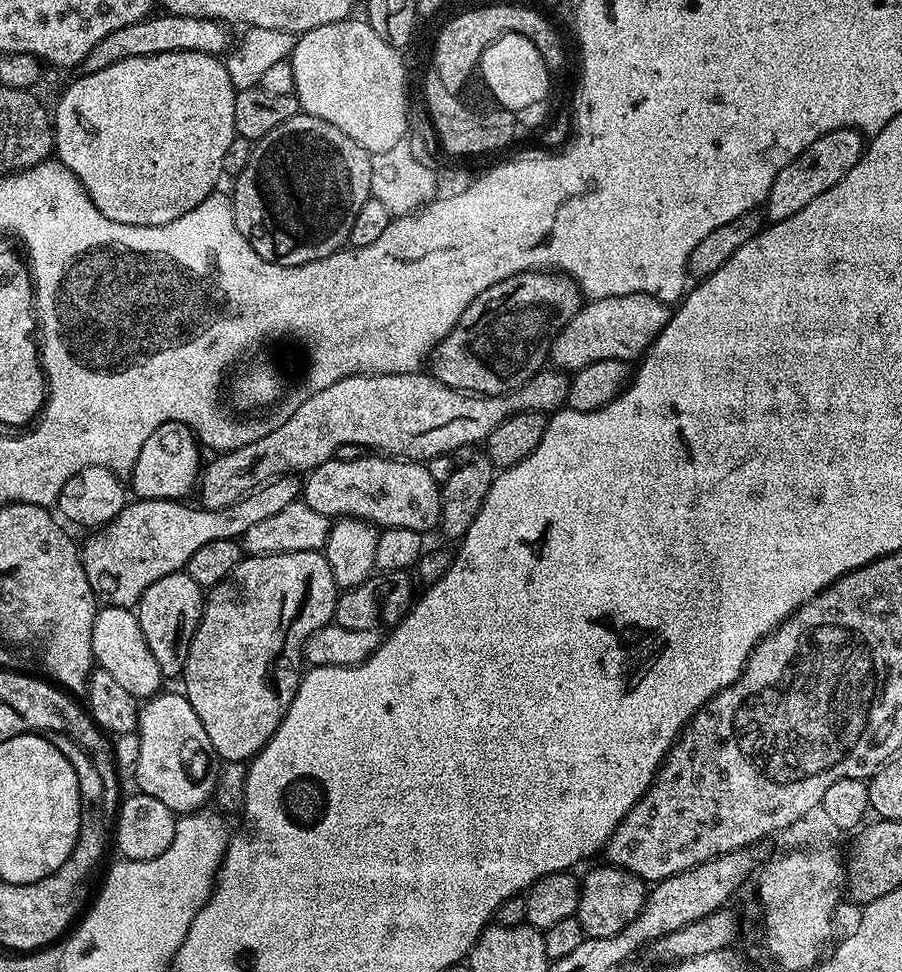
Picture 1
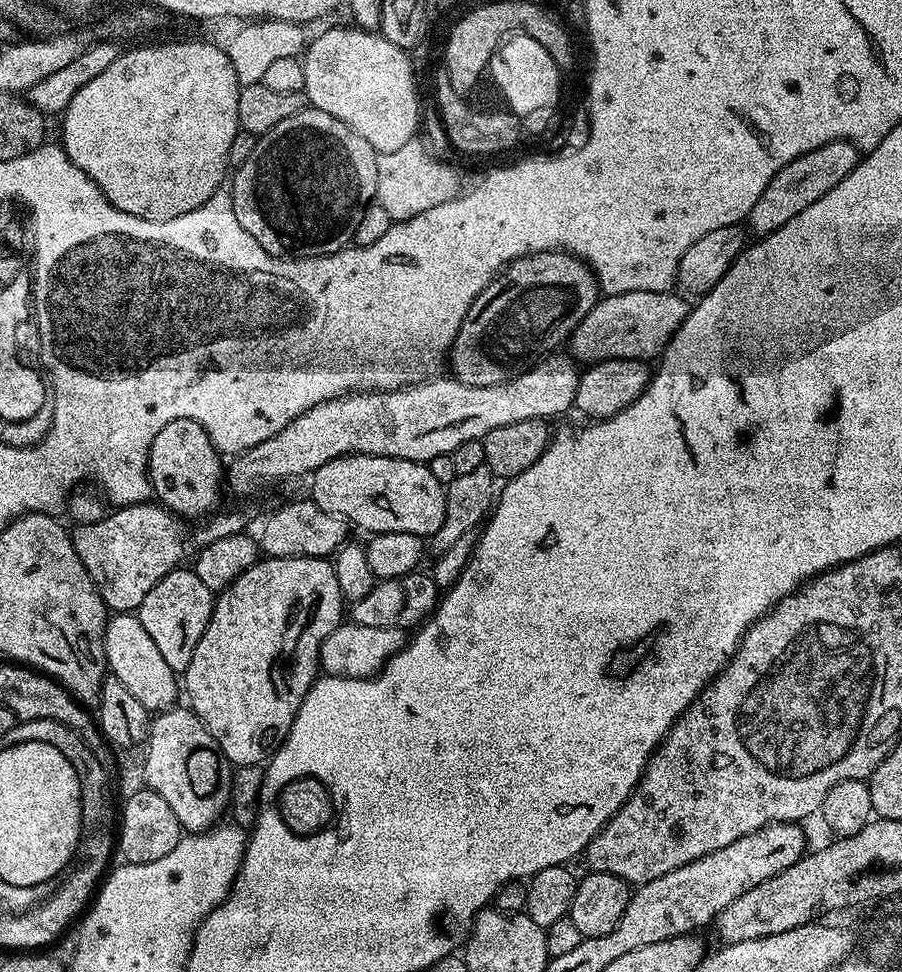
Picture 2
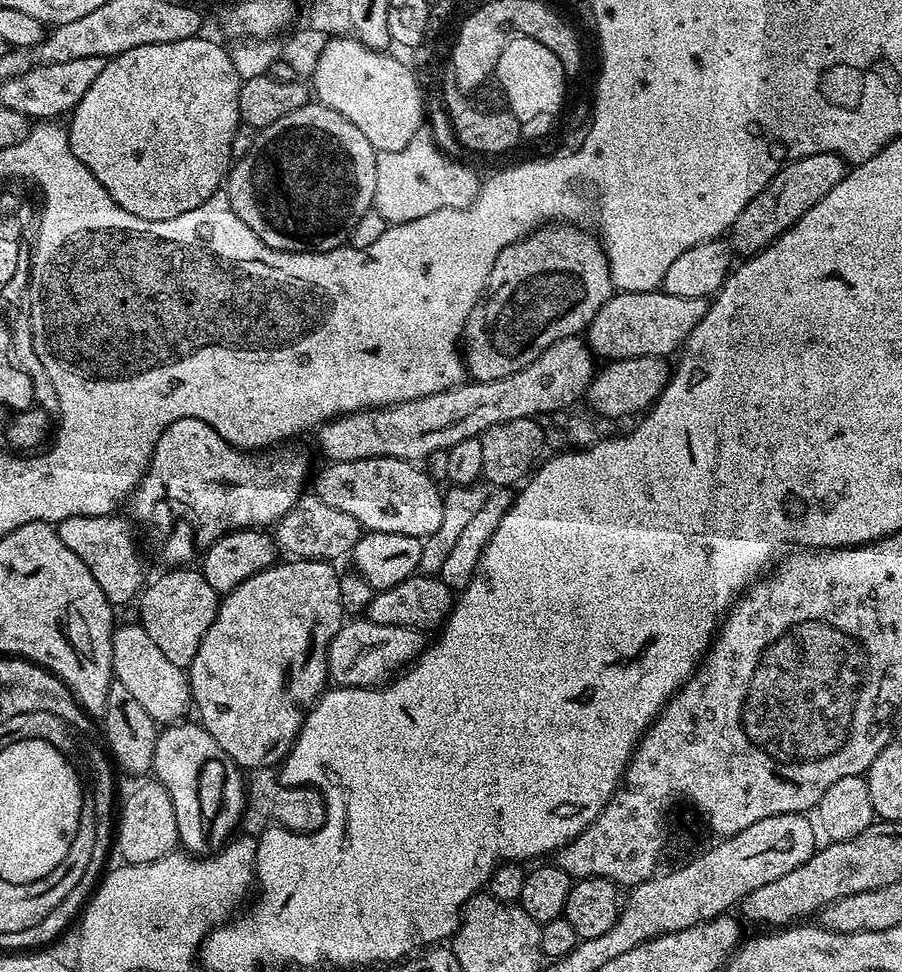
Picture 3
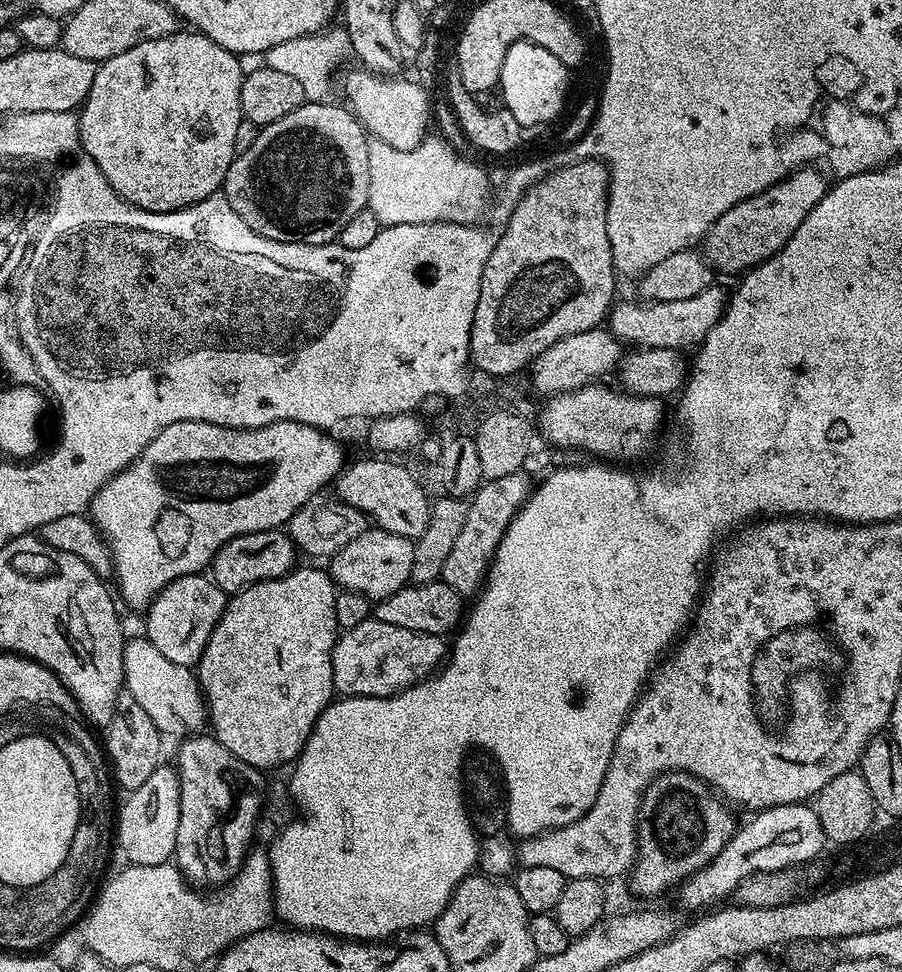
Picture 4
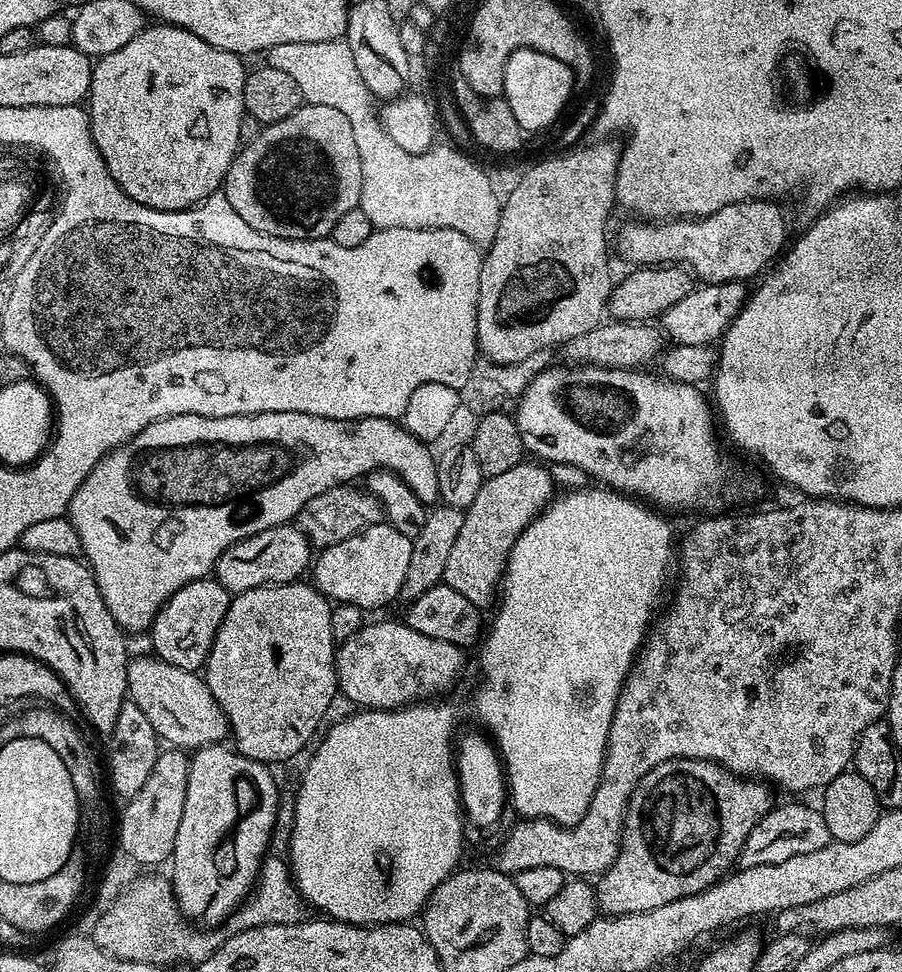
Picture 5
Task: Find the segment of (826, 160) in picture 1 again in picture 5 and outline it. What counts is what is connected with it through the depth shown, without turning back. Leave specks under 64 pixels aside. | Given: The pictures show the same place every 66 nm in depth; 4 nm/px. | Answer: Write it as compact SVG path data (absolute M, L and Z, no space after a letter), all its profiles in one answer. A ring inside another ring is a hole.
M775 199L740 200L736 204L722 206L722 210L718 210L713 216L673 218L667 222L632 222L636 224L630 224L624 230L624 256L632 266L682 262L683 267L689 269L697 281L706 284L721 284L731 280L748 282L751 276L759 277L785 251L789 243L788 220L776 204L779 203Z

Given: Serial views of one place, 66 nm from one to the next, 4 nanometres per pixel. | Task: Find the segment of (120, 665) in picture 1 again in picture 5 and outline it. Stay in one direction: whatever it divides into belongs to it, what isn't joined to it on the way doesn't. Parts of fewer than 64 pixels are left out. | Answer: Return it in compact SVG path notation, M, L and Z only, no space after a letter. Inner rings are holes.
M155 655L140 656L128 662L128 696L150 718L157 736L165 745L181 750L204 748L208 744L218 744L229 735L228 719L222 714L222 706L214 702L210 686L206 686L199 671L182 670L170 666Z

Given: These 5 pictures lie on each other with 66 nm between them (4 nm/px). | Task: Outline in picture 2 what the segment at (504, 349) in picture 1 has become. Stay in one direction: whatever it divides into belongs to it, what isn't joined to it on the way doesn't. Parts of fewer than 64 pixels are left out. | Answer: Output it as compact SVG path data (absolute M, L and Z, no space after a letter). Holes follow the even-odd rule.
M531 252L508 265L499 276L474 298L450 349L451 375L470 386L494 386L525 372L545 356L555 353L560 343L571 337L573 330L590 314L598 299L596 275L584 261L569 252Z

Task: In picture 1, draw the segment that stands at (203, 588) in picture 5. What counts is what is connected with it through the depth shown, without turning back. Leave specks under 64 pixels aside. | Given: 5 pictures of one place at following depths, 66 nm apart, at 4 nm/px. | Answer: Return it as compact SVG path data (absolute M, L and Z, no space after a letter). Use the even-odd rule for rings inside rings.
M187 571L166 574L166 578L158 578L146 594L142 594L134 611L142 626L142 634L146 638L146 646L150 646L150 654L154 654L154 662L158 662L161 677L183 677L186 658L190 654L190 642L194 638L194 630L198 630L200 615L206 599L205 589L190 578Z

